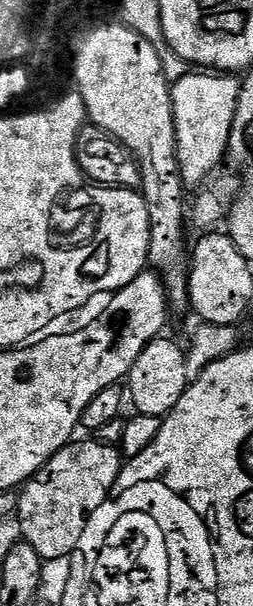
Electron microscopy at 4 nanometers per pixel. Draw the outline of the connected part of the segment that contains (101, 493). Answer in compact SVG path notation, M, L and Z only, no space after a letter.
M97 440L78 441L71 441L70 445L56 452L56 456L52 456L48 464L40 467L18 494L16 519L18 518L18 526L22 529L21 541L27 542L45 561L56 560L57 557L71 557L77 551L80 536L84 536L84 528L92 512L96 512L96 508L104 504L124 465L123 455L117 445L108 446Z

